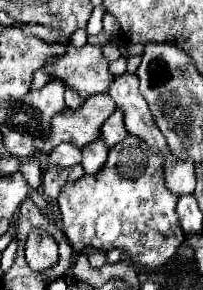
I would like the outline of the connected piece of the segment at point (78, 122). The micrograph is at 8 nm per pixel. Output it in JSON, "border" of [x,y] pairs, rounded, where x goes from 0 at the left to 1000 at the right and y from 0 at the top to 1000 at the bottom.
{"border":[[[473,324],[424,338],[384,379],[325,372],[305,393],[276,393],[246,421],[246,462],[187,490],[197,531],[246,531],[286,497],[345,490],[384,510],[463,490],[493,469],[502,421],[571,379],[571,359],[542,331]]]}

